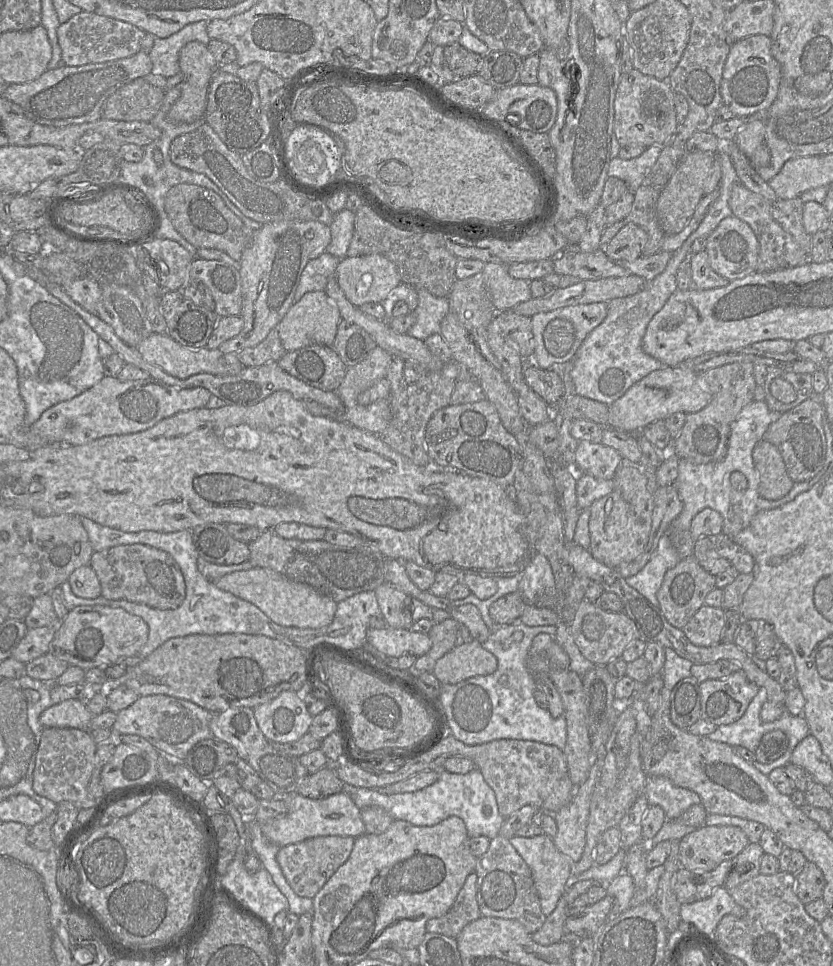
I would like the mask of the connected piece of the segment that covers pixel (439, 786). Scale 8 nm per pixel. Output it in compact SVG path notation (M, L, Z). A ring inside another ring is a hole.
M477 768L467 774L456 774L441 769L435 783L415 792L386 795L371 788L349 784L344 784L343 791L359 809L380 806L388 811L394 820L404 820L415 826L433 826L450 816L457 816L464 821L470 838L486 836L493 839L498 835L505 820L498 810L494 791Z

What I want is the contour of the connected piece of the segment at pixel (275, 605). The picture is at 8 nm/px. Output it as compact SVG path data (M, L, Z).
M252 567L249 570L228 573L212 581L219 589L258 607L273 622L286 627L321 628L329 625L337 603L313 587L290 580L269 568Z

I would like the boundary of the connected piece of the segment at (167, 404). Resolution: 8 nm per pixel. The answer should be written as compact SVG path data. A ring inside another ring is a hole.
M104 376L78 396L45 410L29 429L46 445L77 446L105 436L144 431L179 412L205 407L211 395L203 387L178 388L152 378L121 382L117 377Z

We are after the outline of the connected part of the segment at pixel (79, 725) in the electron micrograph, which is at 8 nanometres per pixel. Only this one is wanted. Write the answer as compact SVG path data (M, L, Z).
M68 699L45 709L39 721L43 727L88 729L92 717L86 702Z

